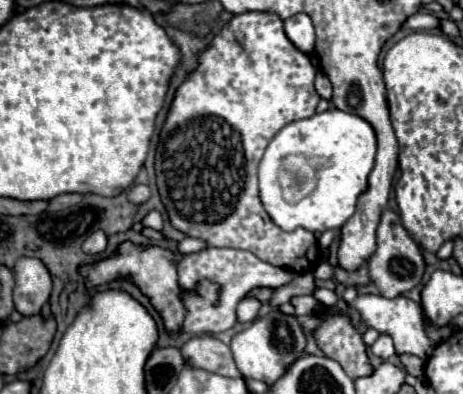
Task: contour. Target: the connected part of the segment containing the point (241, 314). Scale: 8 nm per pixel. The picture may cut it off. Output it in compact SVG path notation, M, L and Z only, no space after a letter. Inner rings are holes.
M253 295L243 297L239 301L239 305L237 305L237 319L239 319L239 323L253 321L253 317L259 313L261 307L263 307L263 303L257 297L253 297Z

